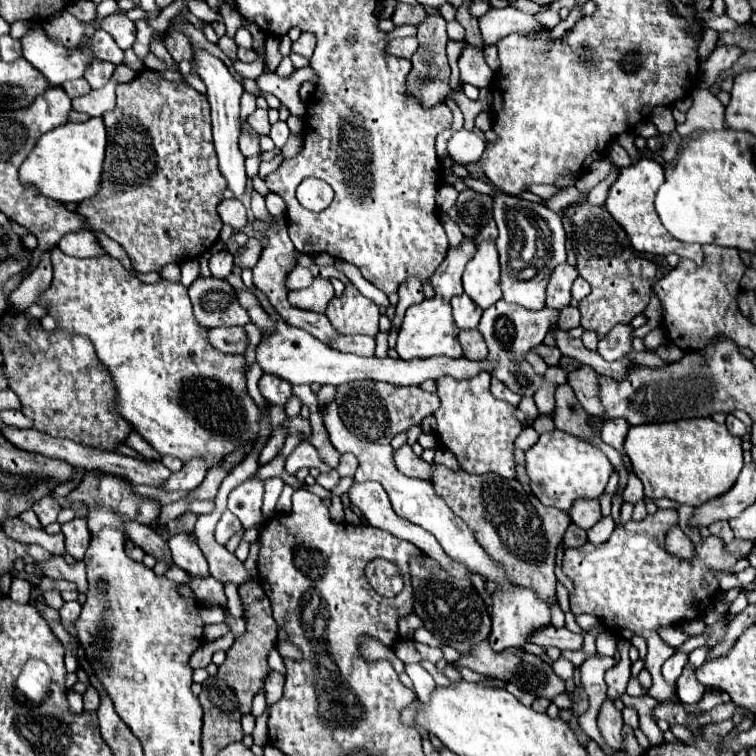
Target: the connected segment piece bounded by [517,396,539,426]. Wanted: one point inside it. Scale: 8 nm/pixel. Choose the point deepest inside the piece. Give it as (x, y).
(527, 404)

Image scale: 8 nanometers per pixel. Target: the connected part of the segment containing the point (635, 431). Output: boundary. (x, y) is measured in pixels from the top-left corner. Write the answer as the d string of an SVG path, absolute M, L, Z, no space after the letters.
M688 418L630 426L624 452L632 460L634 474L642 480L648 500L670 498L678 504L698 508L734 486L744 466L740 444L742 440L732 436L726 424L718 424L712 418Z

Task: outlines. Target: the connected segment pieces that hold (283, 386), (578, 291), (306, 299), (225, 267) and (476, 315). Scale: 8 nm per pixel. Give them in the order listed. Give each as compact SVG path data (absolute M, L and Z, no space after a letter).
M262 376L258 388L274 406L286 406L286 402L292 398L292 386L286 380L276 380L276 376Z
M576 278L574 280L574 284L572 284L572 298L574 300L582 300L582 298L586 298L590 294L590 284L584 280L584 278Z
M318 276L318 278L314 278L312 286L288 292L288 302L292 302L296 308L302 308L302 310L324 312L334 295L334 286L330 280L324 280Z
M218 252L210 258L210 272L214 278L226 278L232 274L234 268L234 256L226 252Z
M466 294L452 298L452 314L458 328L476 328L482 316L482 308L476 306Z

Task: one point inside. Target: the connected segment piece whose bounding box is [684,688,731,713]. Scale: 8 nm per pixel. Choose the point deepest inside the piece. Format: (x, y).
(711, 699)

